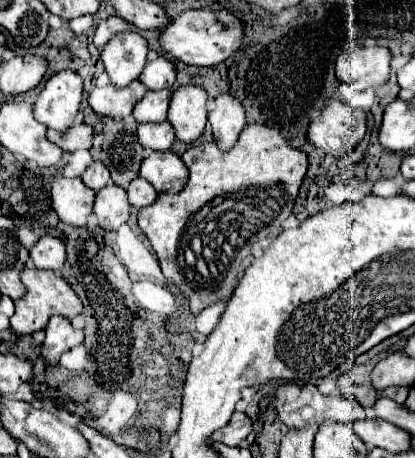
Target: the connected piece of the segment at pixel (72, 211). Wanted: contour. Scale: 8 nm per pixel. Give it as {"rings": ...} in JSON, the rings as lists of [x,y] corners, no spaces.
{"rings":[[[57,176],[51,186],[51,204],[59,220],[69,226],[85,226],[93,214],[95,192],[89,190],[79,178]]]}

